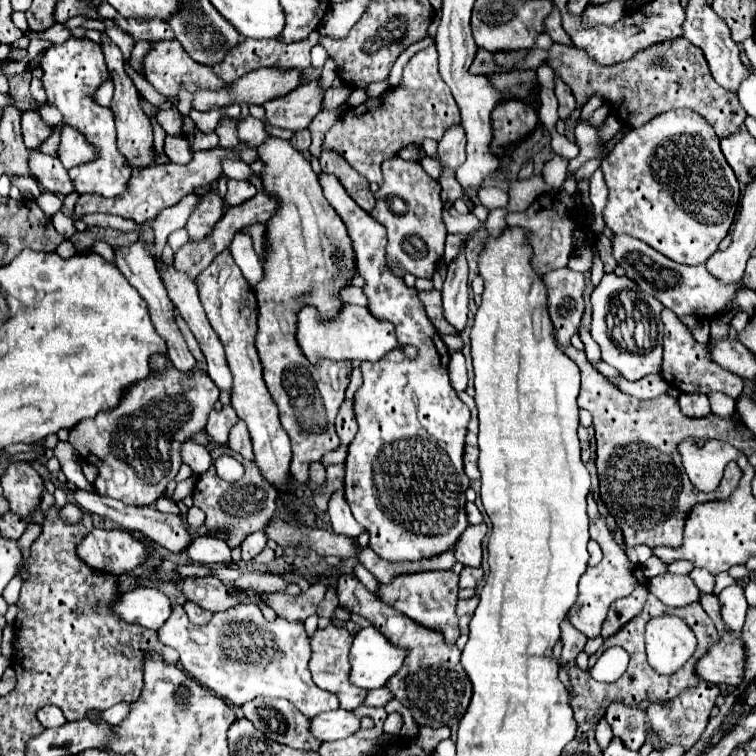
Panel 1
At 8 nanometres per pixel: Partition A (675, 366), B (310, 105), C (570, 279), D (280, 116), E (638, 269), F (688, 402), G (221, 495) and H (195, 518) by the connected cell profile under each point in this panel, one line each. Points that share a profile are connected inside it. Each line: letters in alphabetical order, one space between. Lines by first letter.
A
B D
C
E
F
G
H

